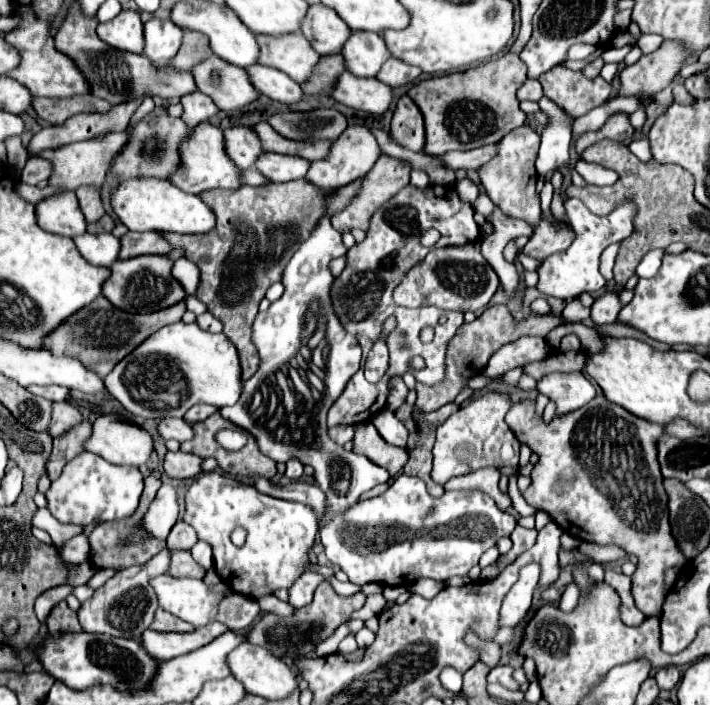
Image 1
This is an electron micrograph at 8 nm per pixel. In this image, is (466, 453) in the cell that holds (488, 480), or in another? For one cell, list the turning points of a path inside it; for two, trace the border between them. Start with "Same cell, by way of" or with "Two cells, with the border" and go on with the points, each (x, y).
Two cells, with the border (443, 485), (446, 484), (446, 482), (449, 482), (452, 478), (463, 476), (464, 474), (469, 474), (470, 472), (478, 471), (480, 468), (499, 468)

